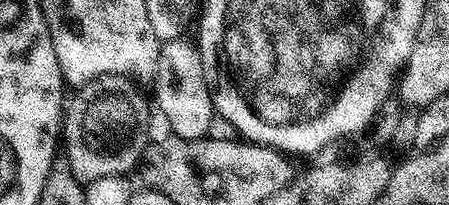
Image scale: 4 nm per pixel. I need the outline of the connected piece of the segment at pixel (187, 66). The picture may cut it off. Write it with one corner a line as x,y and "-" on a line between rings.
187,37
167,39
161,45
156,71
152,73
150,85
154,95
154,106
160,109
162,117
168,121
177,139
202,138
207,135
208,125
214,116
212,92
202,68
202,56
195,45
187,42

